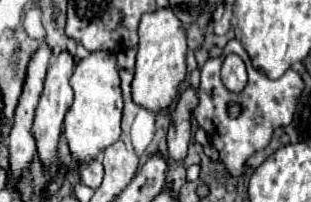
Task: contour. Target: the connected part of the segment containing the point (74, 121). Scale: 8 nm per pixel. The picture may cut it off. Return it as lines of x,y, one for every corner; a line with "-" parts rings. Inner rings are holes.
92,52
76,64
70,86
74,90
74,104
64,118
64,136
74,162
92,162
98,152
106,150
120,138
122,92
116,56
112,52

